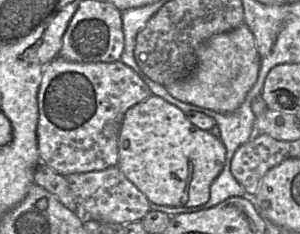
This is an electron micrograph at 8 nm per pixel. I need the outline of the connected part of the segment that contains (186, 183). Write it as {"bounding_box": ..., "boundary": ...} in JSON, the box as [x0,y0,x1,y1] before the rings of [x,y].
{"bounding_box":[118,95,226,207],"boundary":[[[151,95],[125,113],[118,138],[118,167],[147,197],[150,203],[169,207],[196,207],[206,204],[210,187],[223,170],[226,148],[209,131],[193,125],[176,106]]]}

